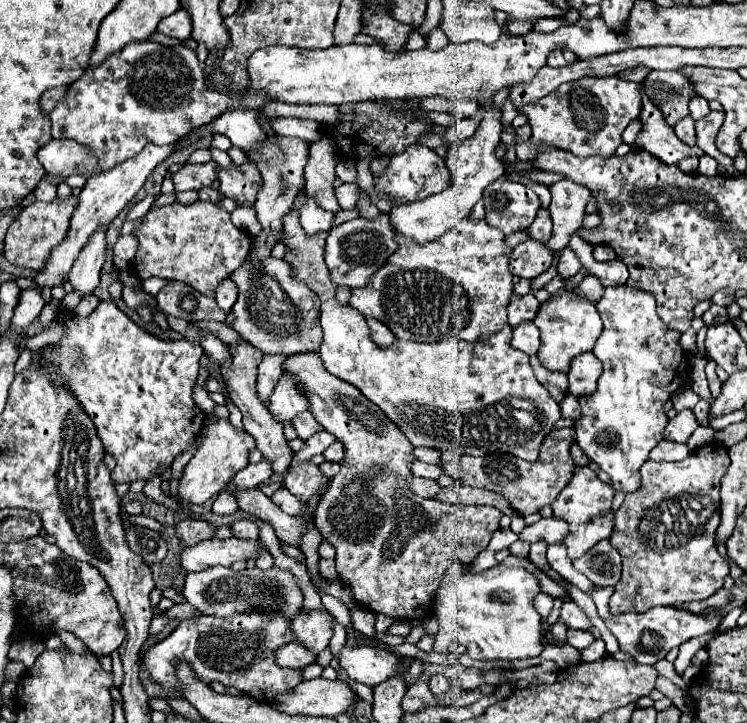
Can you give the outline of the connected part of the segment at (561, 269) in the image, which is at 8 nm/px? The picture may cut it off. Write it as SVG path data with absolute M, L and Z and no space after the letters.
M564 248L560 254L560 262L558 262L558 274L566 280L566 278L572 278L580 268L582 266L580 266L576 254L570 248Z

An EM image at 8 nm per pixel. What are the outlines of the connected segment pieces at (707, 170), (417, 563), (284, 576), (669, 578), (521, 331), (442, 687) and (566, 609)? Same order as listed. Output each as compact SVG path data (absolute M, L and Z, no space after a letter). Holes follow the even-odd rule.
M702 156L698 172L704 174L704 176L716 176L718 174L718 162L714 158L710 158L710 156Z
M304 352L288 356L284 370L294 374L302 390L310 398L310 412L324 426L326 432L334 434L344 446L344 460L340 462L340 472L330 480L324 496L314 510L314 524L322 534L322 540L336 548L336 570L340 580L352 590L354 598L372 612L386 614L398 620L418 620L432 614L430 602L442 574L460 562L472 562L490 542L492 532L500 528L502 512L491 506L454 506L438 500L418 498L408 490L413 474L410 469L412 444L396 424L358 388L342 382L340 378L328 374L322 366L318 352Z
M212 566L208 570L190 572L186 574L186 586L182 594L186 602L190 602L202 614L222 616L222 618L228 618L236 612L244 612L252 608L268 608L268 610L280 610L286 618L292 620L302 608L302 592L296 586L292 574L276 566L268 570L258 570L254 566L248 566L240 572L234 572L232 568L224 568L224 566ZM220 582L224 584L222 588L220 588Z
M720 442L706 444L694 450L680 462L644 462L640 468L642 486L638 492L628 494L620 510L616 512L616 526L610 542L622 556L622 578L616 584L616 592L610 598L612 618L626 612L644 612L654 606L676 606L678 602L704 600L712 596L728 576L728 564L714 546L714 532L720 524L720 478L730 466L728 448Z
M522 322L514 328L510 344L516 350L522 350L528 356L532 356L532 354L536 354L538 346L540 346L540 332L536 330L536 326L532 322Z
M436 674L428 682L428 688L430 688L432 694L442 694L442 692L448 690L448 686L450 686L450 680L444 674Z
M566 600L562 604L560 622L564 622L568 628L576 628L576 630L590 630L590 626L592 626L588 616L572 600Z

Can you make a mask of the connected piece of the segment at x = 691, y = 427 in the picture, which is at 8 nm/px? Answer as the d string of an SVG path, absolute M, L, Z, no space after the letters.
M682 410L668 422L664 430L664 438L674 442L686 442L696 428L698 428L698 420L694 416L694 410Z

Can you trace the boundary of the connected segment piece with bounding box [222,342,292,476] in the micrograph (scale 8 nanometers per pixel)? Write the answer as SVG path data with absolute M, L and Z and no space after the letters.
M240 342L238 346L230 346L232 354L234 354L234 360L232 360L232 370L228 370L228 374L222 378L226 388L228 388L228 398L240 408L242 412L242 424L244 424L244 430L248 434L254 436L256 440L256 448L262 452L262 456L272 464L272 474L274 476L280 476L286 472L288 468L288 462L292 460L292 450L288 446L288 440L282 432L282 426L280 422L276 422L272 418L272 414L268 412L266 404L258 398L256 394L256 366L260 364L260 358L262 358L262 352L256 350L252 344L248 342Z

